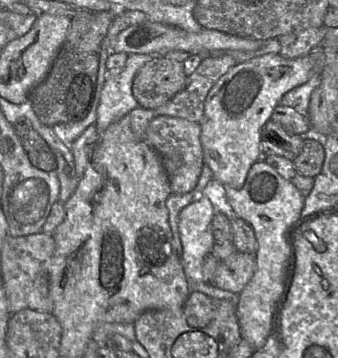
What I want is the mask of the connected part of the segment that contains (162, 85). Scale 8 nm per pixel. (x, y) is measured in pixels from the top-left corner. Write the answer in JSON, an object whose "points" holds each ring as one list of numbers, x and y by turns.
{"points":[[155,55,135,74,132,93,139,107,154,110,178,93,186,79,182,62]]}

